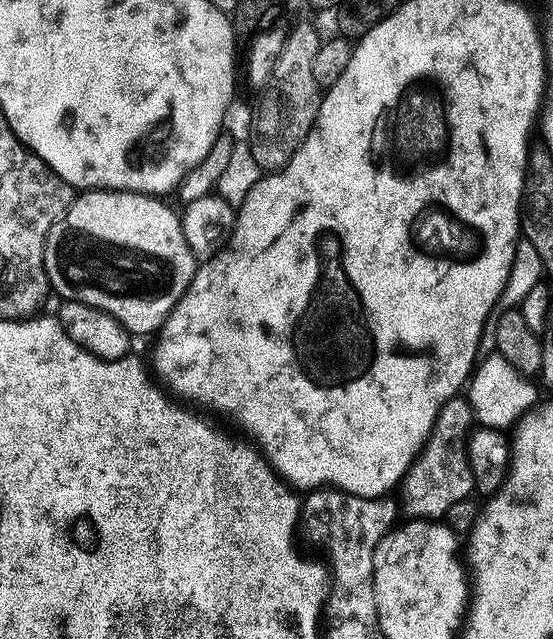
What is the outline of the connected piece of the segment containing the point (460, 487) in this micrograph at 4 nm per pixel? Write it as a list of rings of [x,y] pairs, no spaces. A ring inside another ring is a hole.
[[[449,402],[440,409],[432,435],[428,437],[422,451],[412,461],[408,475],[402,480],[405,500],[402,508],[403,511],[405,508],[409,512],[407,514],[409,517],[443,517],[450,510],[450,506],[454,506],[454,502],[462,502],[473,495],[472,471],[468,465],[464,445],[466,433],[473,424],[473,417],[467,407],[459,408],[456,402]]]

